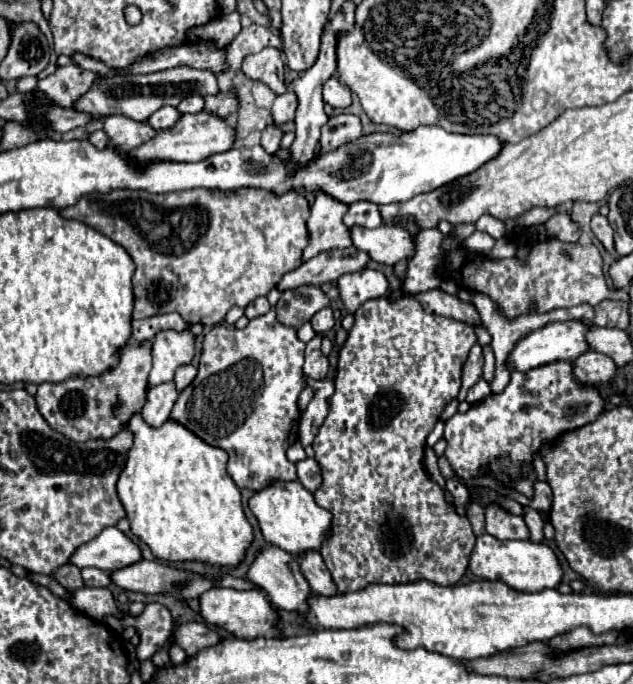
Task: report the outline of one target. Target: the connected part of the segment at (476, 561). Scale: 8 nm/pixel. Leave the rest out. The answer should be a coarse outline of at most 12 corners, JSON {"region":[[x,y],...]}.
{"region":[[481,534],[469,570],[519,592],[557,588],[555,552]]}

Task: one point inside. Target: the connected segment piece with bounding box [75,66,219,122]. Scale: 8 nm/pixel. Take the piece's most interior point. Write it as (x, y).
(137, 97)

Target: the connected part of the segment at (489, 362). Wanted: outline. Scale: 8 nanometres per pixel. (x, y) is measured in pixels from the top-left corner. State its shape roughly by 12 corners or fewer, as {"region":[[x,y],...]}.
{"region":[[485,350],[483,378],[491,384],[495,376],[495,356]]}

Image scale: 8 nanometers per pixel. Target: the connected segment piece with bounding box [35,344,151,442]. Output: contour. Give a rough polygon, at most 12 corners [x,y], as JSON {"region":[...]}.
{"region":[[151,348],[101,376],[41,384],[37,408],[73,442],[107,440],[143,408]]}

